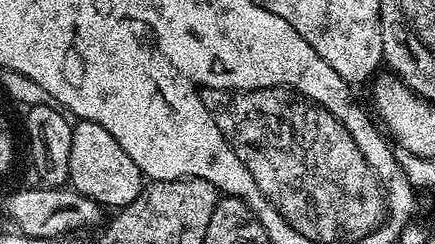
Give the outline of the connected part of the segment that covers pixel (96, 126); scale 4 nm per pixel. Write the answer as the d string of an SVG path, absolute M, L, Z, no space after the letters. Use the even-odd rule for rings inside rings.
M79 120L74 125L72 149L70 151L69 188L75 193L90 197L100 206L110 211L132 204L141 195L144 178L140 167L132 163L132 159L124 152L124 147L100 127L100 123ZM110 208L110 209L109 209Z

